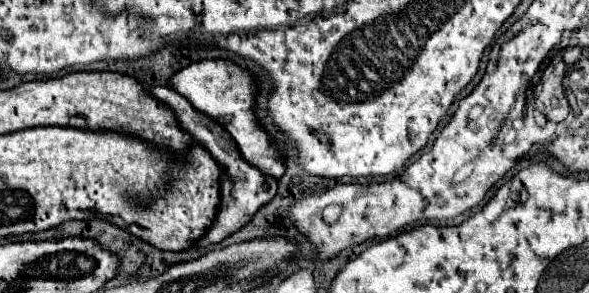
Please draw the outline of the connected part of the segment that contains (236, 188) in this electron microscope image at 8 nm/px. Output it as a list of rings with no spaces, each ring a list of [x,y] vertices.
[[[150,87],[150,93],[154,97],[158,97],[160,101],[164,101],[178,117],[182,129],[186,133],[190,133],[214,159],[216,163],[224,169],[222,181],[220,181],[220,189],[222,189],[222,203],[218,209],[218,215],[212,223],[212,227],[206,231],[206,235],[196,243],[196,247],[206,247],[206,245],[214,245],[224,241],[228,235],[236,233],[238,229],[242,229],[246,223],[250,223],[250,217],[254,217],[254,213],[266,205],[266,201],[270,201],[270,197],[274,197],[274,193],[278,191],[278,179],[274,177],[266,177],[266,173],[262,173],[260,169],[254,169],[254,165],[250,165],[248,161],[242,161],[242,155],[238,153],[238,145],[234,145],[234,139],[230,137],[230,133],[226,133],[222,129],[222,125],[218,125],[212,117],[208,117],[206,113],[202,115],[198,109],[194,109],[186,97],[182,97],[180,93],[176,93],[174,89],[168,87]]]

